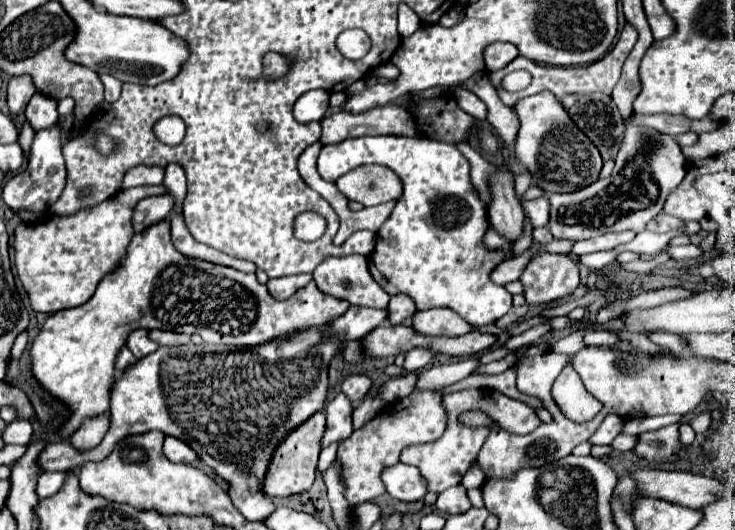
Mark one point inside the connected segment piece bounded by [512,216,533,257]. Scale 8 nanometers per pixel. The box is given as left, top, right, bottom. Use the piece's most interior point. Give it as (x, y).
(526, 240)

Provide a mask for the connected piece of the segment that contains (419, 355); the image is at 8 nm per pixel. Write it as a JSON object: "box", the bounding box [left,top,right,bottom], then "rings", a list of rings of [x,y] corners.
{"box":[405,347,437,371],"rings":[[[411,347],[407,357],[405,357],[405,371],[421,371],[423,367],[429,365],[429,361],[433,361],[433,357],[437,355],[437,351],[429,349],[429,347]]]}

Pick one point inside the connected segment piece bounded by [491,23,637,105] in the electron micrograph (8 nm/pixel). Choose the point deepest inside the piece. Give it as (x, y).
(602, 75)

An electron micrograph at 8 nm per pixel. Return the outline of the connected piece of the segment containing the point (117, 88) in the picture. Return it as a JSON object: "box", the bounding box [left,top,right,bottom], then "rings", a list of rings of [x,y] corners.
{"box":[101,75,123,103],"rings":[[[101,75],[101,81],[105,85],[105,101],[109,101],[109,103],[117,101],[119,95],[121,95],[121,85],[123,83],[119,79],[115,79],[113,75]]]}

